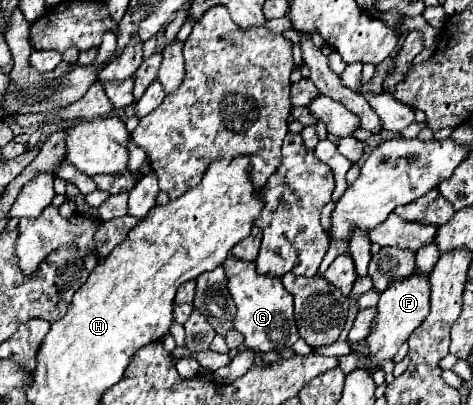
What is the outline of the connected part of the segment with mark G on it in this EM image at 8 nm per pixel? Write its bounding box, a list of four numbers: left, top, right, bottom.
[223,255,299,353]

